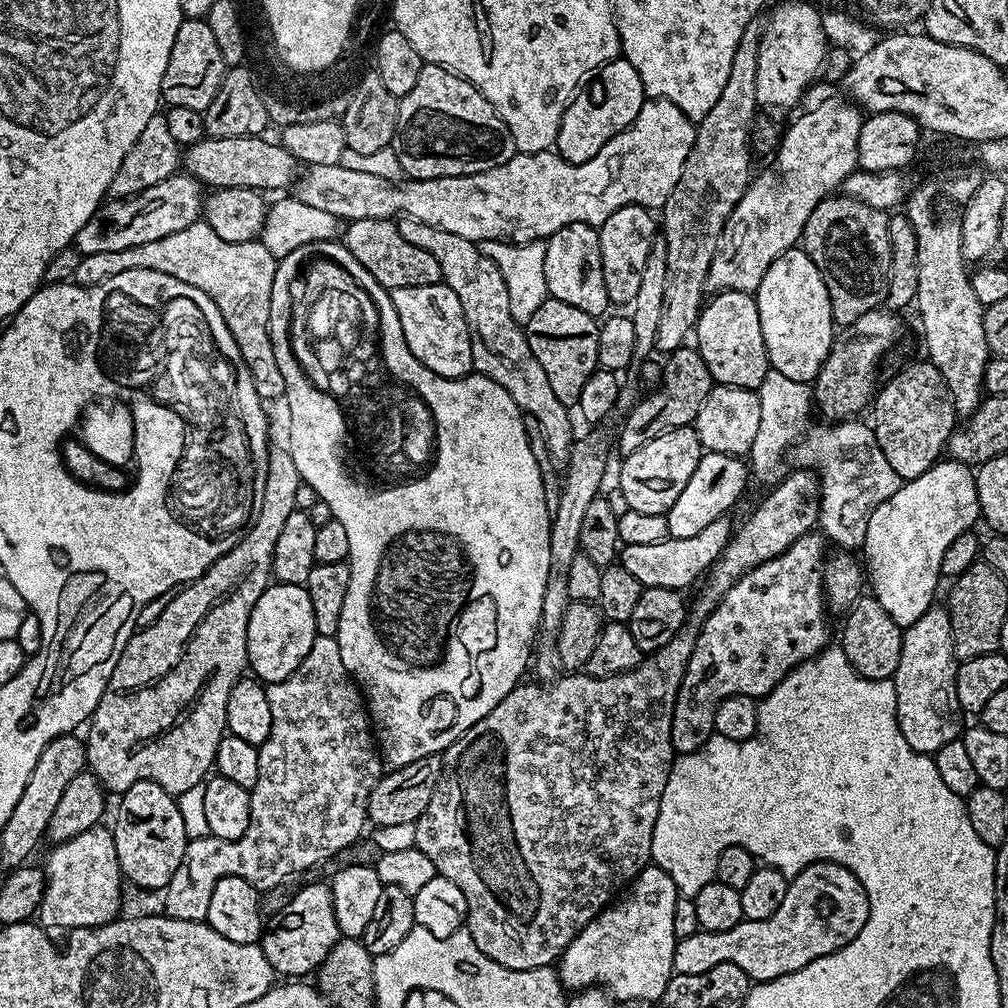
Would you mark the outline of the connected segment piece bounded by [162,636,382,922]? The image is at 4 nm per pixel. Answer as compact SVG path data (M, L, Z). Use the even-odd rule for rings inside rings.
M317 636L314 646L310 646L310 654L306 654L306 658L298 666L298 670L294 670L294 674L290 674L290 678L286 678L282 682L267 685L267 690L272 721L266 742L259 745L258 782L250 789L252 793L252 801L250 802L252 821L250 826L246 830L246 834L242 834L242 838L237 840L218 840L215 836L209 834L197 840L188 841L182 863L178 866L178 870L174 870L174 878L170 878L170 882L162 890L162 896L164 896L163 911L170 918L182 922L207 921L208 911L210 910L210 894L214 894L214 886L218 886L218 882L222 878L227 876L246 878L246 882L253 884L257 890L267 890L291 881L291 876L298 874L300 876L308 868L323 865L332 855L338 854L338 850L346 850L346 846L350 846L355 840L361 839L365 835L364 824L369 823L368 803L372 797L374 786L379 782L382 775L382 757L378 751L377 741L374 739L374 728L370 723L370 712L366 707L365 697L356 681L348 675L346 665L342 663L342 650L338 650L338 642L335 636Z

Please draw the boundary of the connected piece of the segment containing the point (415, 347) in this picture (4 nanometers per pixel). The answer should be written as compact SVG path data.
M448 284L402 286L391 289L390 295L394 310L398 310L398 322L402 326L406 346L410 346L410 354L414 354L422 366L446 378L466 376L473 371L474 337L468 329L466 314L462 314L462 302L458 302L458 294L454 294Z

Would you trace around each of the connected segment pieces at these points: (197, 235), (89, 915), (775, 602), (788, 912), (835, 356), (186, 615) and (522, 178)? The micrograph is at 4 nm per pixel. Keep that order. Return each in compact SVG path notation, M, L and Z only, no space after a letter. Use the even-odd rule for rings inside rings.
M197 222L186 226L186 230L178 230L178 234L166 234L166 238L158 238L154 242L142 242L142 246L130 246L130 250L92 250L89 254L81 255L78 262L78 270L74 270L72 280L81 288L89 288L95 284L107 285L110 278L118 274L128 273L130 270L158 270L158 274L170 274L170 278L178 278L178 282L186 282L202 294L214 298L214 306L222 310L222 318L226 318L226 326L230 326L230 334L240 347L242 358L250 366L250 374L254 378L254 392L261 397L261 401L276 400L285 395L286 389L282 370L278 370L278 358L274 358L274 346L272 345L272 287L277 287L276 265L278 260L272 256L270 250L259 239L250 242L226 242L226 238L218 238L210 225Z
M97 826L86 830L86 834L78 834L78 838L70 838L64 844L55 845L48 856L48 861L42 867L46 877L44 886L44 900L40 903L38 923L45 930L52 928L96 928L100 924L110 924L121 915L120 912L120 884L122 873L118 862L118 850L114 846L112 828Z
M813 530L798 538L794 546L790 546L773 560L751 568L745 576L738 578L738 582L734 582L734 586L730 586L716 609L700 625L696 645L690 654L686 674L674 702L672 746L677 753L698 750L713 736L714 714L723 700L731 696L766 697L770 690L774 690L774 686L778 686L778 682L782 682L786 674L829 647L829 613L826 611L824 598L824 544L826 545L825 537Z
M823 860L806 866L789 883L786 899L770 918L744 920L734 930L698 931L690 938L677 940L672 971L677 976L706 974L714 966L733 964L752 982L782 978L782 974L794 974L802 966L810 966L810 962L854 942L869 914L870 902L862 882L850 870Z
M877 310L862 314L858 322L843 325L835 333L832 349L814 381L814 408L825 416L825 421L851 420L861 415L864 407L873 403L878 391L876 371L884 355L900 340L900 320L895 311Z
M233 548L225 556L215 560L196 580L183 585L167 601L169 604L157 614L153 624L146 625L147 623L145 623L143 627L132 633L132 637L122 650L122 658L118 658L118 662L114 666L114 674L110 674L110 678L106 682L105 694L112 694L112 698L114 698L116 690L142 684L142 682L158 676L160 672L164 672L176 660L176 656L180 652L180 644L184 642L184 638L188 636L188 632L192 630L196 620L202 616L202 612L208 608L208 604L242 574L242 568L236 566L238 562L232 560L231 554L234 554Z
M649 99L642 110L638 110L638 118L634 118L630 127L610 138L594 158L581 164L568 164L555 151L549 150L518 154L510 158L510 162L502 162L502 166L494 166L494 170L482 170L478 174L429 180L404 178L399 182L374 178L374 174L362 174L359 170L346 170L346 166L341 164L314 164L305 171L308 172L305 176L303 173L295 181L294 196L307 206L336 216L340 222L362 218L392 220L401 216L426 222L426 226L441 228L473 242L502 240L506 244L528 244L531 240L544 240L554 235L567 224L602 225L614 210L622 210L622 206L627 204L637 204L649 210L663 209L674 186L678 186L678 178L682 178L682 166L686 166L686 158L690 158L695 137L696 124L682 114L674 102Z

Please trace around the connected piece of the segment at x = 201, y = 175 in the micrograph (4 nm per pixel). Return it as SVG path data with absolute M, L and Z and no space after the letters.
M205 135L204 139L187 145L182 152L182 168L209 189L217 188L284 188L297 179L298 162L284 145L264 140L263 135L242 138L218 138Z

